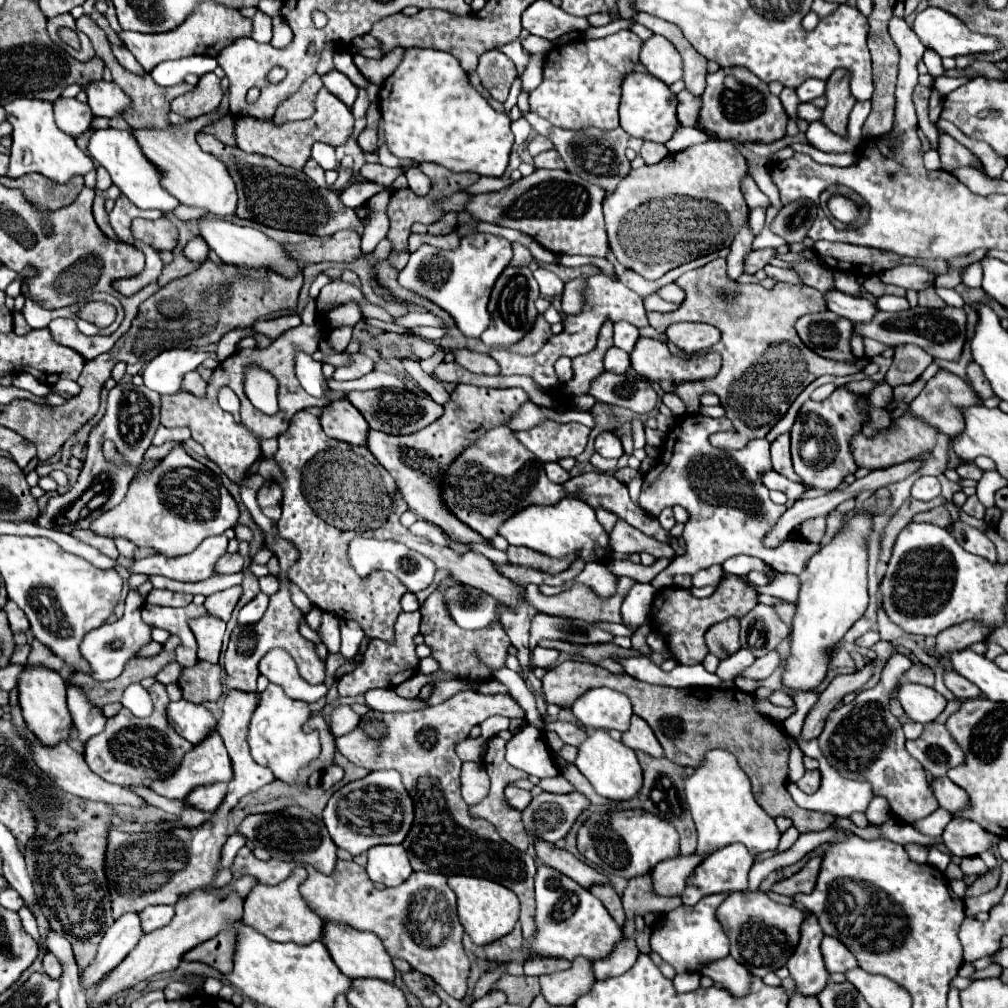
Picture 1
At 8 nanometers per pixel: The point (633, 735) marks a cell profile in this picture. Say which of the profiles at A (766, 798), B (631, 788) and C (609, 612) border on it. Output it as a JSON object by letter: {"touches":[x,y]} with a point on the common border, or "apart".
{"A":{"touches":[652,730]},"B":{"touches":[628,746]},"C":"apart"}

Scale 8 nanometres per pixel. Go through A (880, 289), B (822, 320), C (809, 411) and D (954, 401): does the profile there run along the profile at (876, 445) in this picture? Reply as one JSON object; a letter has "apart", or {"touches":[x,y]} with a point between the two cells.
{"A":"apart","B":"apart","C":{"touches":[851,450]},"D":{"touches":[923,421]}}

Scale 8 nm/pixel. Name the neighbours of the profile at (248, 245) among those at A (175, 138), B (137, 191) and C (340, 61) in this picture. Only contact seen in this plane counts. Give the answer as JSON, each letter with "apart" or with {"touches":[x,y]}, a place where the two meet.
{"A":{"touches":[216,216]},"B":"apart","C":"apart"}

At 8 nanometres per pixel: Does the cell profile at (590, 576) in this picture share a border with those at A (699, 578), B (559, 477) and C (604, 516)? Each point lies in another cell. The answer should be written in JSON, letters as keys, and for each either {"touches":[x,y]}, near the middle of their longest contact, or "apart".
{"A":"apart","B":"apart","C":"apart"}

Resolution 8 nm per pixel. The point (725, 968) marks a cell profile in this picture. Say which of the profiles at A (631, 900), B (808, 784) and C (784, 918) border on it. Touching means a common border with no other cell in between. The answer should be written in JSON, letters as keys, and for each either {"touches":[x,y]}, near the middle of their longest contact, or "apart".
{"A":"apart","B":"apart","C":{"touches":[740,963]}}

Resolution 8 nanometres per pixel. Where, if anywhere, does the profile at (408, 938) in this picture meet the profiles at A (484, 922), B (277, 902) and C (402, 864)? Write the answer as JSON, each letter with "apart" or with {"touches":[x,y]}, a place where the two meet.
{"A":{"touches":[456,904]},"B":{"touches":[302,897]},"C":{"touches":[402,883]}}

